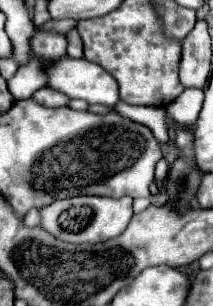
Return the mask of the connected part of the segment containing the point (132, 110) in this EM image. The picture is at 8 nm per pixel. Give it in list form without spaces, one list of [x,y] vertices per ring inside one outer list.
[[[119,102],[117,106],[117,112],[133,122],[139,122],[143,126],[147,126],[153,136],[165,144],[169,140],[168,125],[165,124],[165,118],[167,118],[167,112],[161,110],[161,108],[143,108],[143,106],[129,106],[125,102]]]

